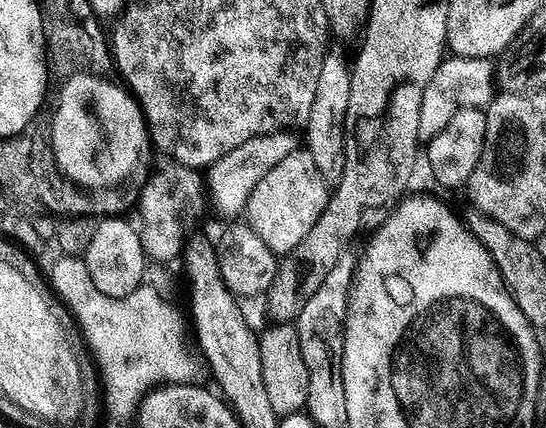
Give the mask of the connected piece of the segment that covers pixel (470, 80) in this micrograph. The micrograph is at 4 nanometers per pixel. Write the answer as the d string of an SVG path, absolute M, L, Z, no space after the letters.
M449 56L439 64L421 100L418 136L420 141L431 140L445 128L446 123L461 108L484 109L495 96L495 66L490 59L469 59L467 56Z

